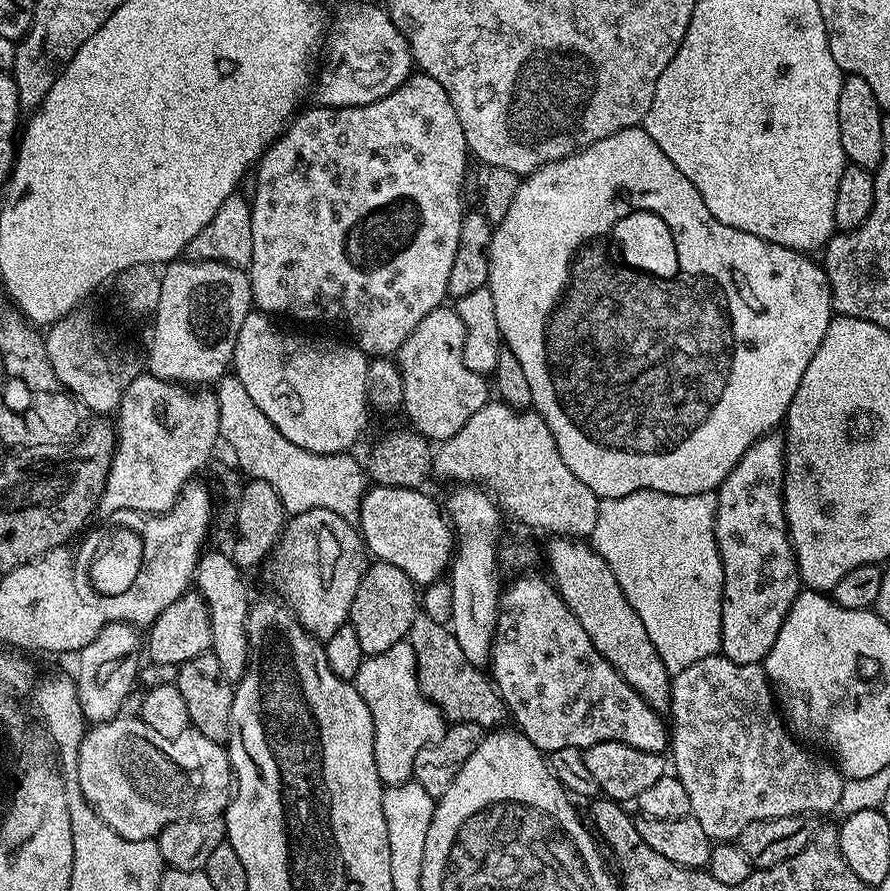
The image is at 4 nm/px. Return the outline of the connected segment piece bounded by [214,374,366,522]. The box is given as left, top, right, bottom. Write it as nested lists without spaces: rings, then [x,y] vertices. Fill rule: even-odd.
[[[235,374],[221,376],[214,385],[214,393],[218,402],[219,439],[232,447],[245,477],[262,479],[274,488],[284,504],[285,513],[321,508],[349,522],[359,517],[360,503],[366,491],[366,468],[361,461],[359,464],[348,452],[314,454],[302,450],[302,446],[294,446],[294,442],[285,438],[278,426],[274,426],[258,406],[254,406],[254,398],[246,394],[246,386],[238,382]]]

